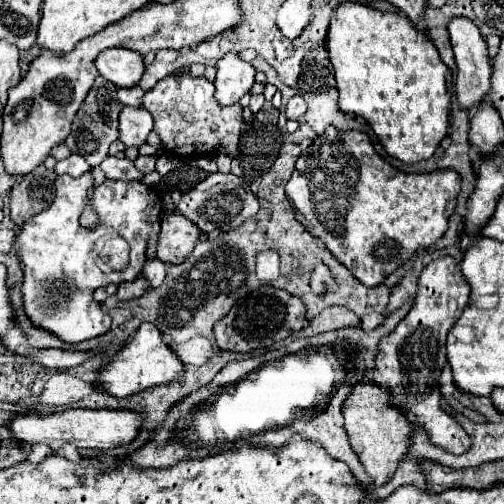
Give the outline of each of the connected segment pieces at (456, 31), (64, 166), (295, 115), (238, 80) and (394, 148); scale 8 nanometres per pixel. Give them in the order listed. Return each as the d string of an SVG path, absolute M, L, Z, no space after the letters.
M455 17L449 23L449 35L451 35L451 45L453 45L453 53L455 53L455 63L457 63L457 79L455 79L455 87L457 87L457 101L461 109L471 109L477 107L487 91L489 91L489 77L491 77L491 57L487 53L487 43L481 37L479 29L475 27L473 21L465 19L465 17Z
M69 155L67 159L57 161L57 165L55 165L55 173L57 173L57 175L67 173L67 175L71 175L71 177L79 177L79 175L87 173L89 169L91 169L91 165L89 165L81 155Z
M295 95L289 99L287 107L285 107L285 115L287 119L299 119L301 115L305 115L307 111L307 105L305 105L305 99L301 95Z
M227 53L217 63L217 77L215 77L215 99L219 105L233 105L237 103L255 83L255 69L241 61L237 55Z
M347 1L335 9L327 33L327 51L335 71L339 99L337 105L343 113L355 113L363 117L385 151L403 161L417 163L429 159L447 135L451 95L447 91L449 67L441 61L437 47L429 41L427 33L419 31L403 13L381 13L365 3Z

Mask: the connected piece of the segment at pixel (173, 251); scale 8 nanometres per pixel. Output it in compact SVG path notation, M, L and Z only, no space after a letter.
M179 213L169 215L161 221L159 241L157 241L157 259L163 263L181 263L195 247L201 231L195 223L185 219Z

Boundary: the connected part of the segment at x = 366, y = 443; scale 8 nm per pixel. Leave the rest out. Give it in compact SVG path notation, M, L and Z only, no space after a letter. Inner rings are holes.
M359 383L353 387L353 393L347 397L343 405L343 417L349 441L355 453L359 455L363 467L367 469L369 477L373 477L373 485L385 485L393 475L399 459L407 451L407 439L411 437L409 421L403 419L405 415L399 409L393 409L387 403L387 391L373 383Z

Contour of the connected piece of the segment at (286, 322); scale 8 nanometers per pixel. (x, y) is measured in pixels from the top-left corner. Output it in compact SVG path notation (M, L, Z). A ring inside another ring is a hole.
M263 285L255 289L251 295L247 295L245 299L237 301L231 307L231 311L215 323L213 331L215 331L217 347L223 351L253 351L261 347L273 347L277 341L283 341L289 335L303 329L307 319L305 313L307 309L299 297L283 289Z

